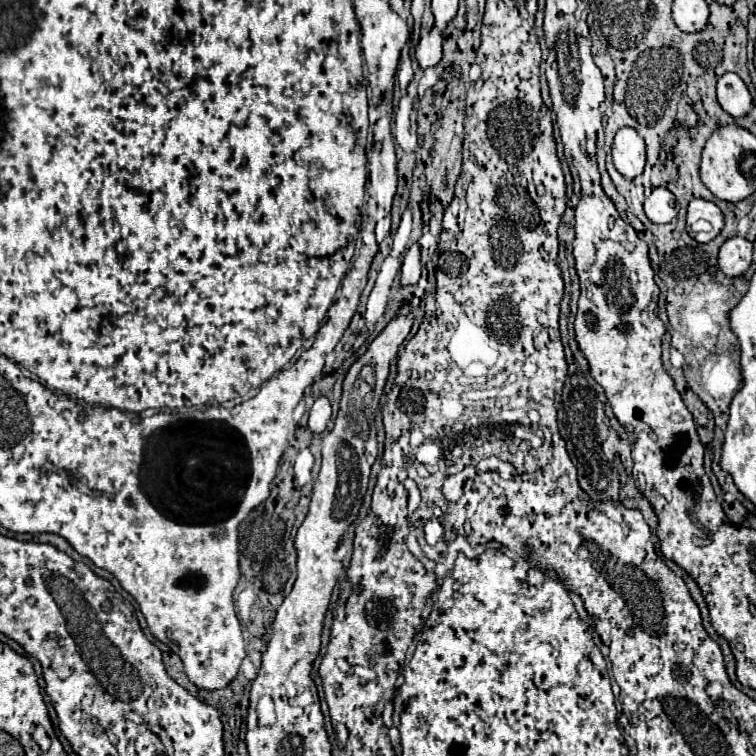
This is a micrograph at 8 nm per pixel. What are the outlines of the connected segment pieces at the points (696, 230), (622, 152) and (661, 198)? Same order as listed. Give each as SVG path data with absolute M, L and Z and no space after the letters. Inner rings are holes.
M696 198L688 204L686 230L698 242L710 242L720 234L724 226L724 216L720 208L704 198Z
M622 128L616 132L612 144L612 160L616 170L626 180L632 180L642 174L646 164L646 146L634 128Z
M652 188L646 196L644 212L646 212L648 220L652 220L654 224L670 222L678 214L674 194L666 188Z

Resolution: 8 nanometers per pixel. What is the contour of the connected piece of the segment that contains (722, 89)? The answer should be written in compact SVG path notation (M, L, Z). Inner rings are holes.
M728 72L718 80L718 102L734 118L746 116L752 110L752 96L742 78L734 72Z

